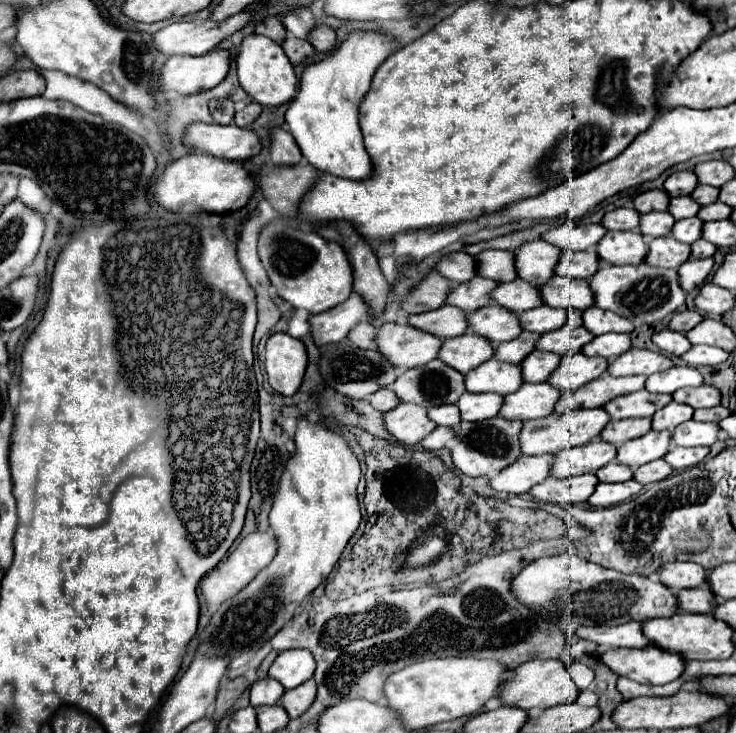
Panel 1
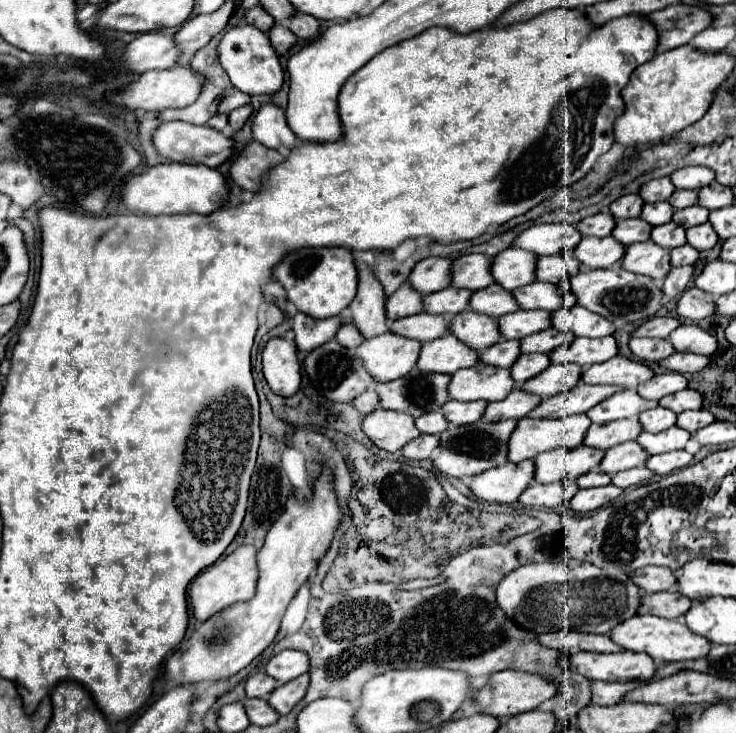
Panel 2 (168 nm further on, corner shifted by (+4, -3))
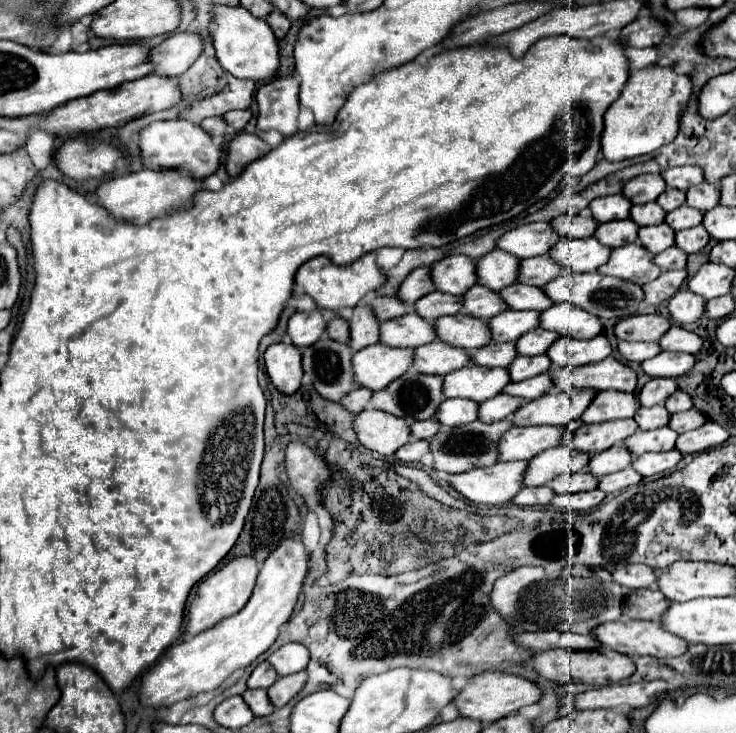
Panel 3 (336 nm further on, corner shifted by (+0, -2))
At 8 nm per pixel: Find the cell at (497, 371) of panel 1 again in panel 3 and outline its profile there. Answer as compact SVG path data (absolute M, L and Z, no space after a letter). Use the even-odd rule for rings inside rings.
M477 364L465 366L445 376L443 394L447 398L469 398L475 402L485 402L503 392L511 382L505 368L483 368Z

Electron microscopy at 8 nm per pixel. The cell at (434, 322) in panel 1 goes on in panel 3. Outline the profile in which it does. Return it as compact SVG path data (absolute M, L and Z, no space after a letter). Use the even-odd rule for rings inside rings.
M417 312L381 322L381 342L395 348L417 348L437 338L435 326L423 320Z

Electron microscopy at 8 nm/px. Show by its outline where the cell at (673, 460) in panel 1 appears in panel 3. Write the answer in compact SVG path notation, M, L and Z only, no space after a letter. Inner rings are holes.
M669 450L669 452L647 452L639 458L633 460L633 468L649 478L653 474L663 474L675 470L675 466L683 460L683 454L679 450Z

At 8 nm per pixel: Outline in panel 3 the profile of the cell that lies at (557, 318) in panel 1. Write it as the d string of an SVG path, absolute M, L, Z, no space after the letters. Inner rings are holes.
M505 310L489 320L489 328L495 342L515 342L519 336L539 326L539 314L535 310Z

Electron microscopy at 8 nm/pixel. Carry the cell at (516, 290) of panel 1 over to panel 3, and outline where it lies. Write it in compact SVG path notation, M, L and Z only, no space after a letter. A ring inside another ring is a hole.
M475 284L473 288L469 288L463 296L463 312L467 312L469 316L481 318L481 320L489 320L491 316L507 310L507 306L503 304L503 298L499 296L499 292Z

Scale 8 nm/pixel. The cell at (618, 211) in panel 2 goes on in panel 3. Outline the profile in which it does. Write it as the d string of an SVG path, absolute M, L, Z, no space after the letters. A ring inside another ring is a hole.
M623 194L615 196L603 196L591 202L591 212L597 222L611 222L611 220L621 220L629 218L631 212L631 200Z

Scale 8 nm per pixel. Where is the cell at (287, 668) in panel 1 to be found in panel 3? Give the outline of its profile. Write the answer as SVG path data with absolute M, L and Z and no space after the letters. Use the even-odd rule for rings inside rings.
M285 644L279 650L275 650L269 656L269 662L273 664L273 668L277 670L279 676L289 676L295 674L299 670L305 670L309 664L309 652L303 644Z

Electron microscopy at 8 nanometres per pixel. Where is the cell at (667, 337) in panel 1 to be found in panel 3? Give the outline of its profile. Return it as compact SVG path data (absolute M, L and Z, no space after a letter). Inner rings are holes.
M619 342L619 352L629 362L643 362L661 352L659 344L647 344L647 342Z

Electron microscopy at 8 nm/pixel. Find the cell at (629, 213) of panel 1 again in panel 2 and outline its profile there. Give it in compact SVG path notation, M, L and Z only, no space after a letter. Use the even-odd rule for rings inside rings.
M597 213L597 215L581 219L577 223L577 231L581 233L581 237L589 237L589 235L607 237L611 233L613 225L615 225L615 219L609 213Z

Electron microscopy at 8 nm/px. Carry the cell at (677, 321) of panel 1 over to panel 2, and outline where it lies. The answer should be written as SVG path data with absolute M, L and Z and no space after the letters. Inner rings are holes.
M651 317L643 325L639 325L631 333L631 337L659 337L659 339L667 339L669 333L673 329L677 329L679 325L681 325L681 321L673 319L673 317Z

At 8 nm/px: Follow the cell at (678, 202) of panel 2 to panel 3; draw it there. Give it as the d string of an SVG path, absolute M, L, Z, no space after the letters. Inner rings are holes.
M667 188L659 198L657 198L657 204L661 204L667 212L679 208L685 204L685 192L679 192L675 188Z

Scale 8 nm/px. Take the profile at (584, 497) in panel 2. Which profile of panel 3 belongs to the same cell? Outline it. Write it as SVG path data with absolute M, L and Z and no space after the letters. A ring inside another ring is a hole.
M589 490L589 492L577 492L577 494L563 494L563 496L555 496L553 504L557 508L571 508L571 510L591 510L597 508L605 498L605 492L597 490Z

